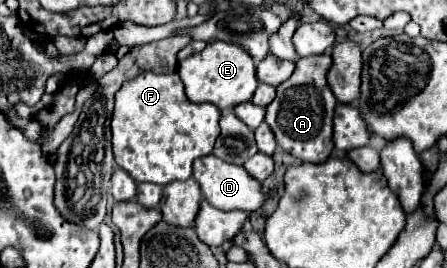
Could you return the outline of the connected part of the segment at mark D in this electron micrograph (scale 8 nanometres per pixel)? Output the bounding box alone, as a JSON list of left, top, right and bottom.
[192,155,264,213]

